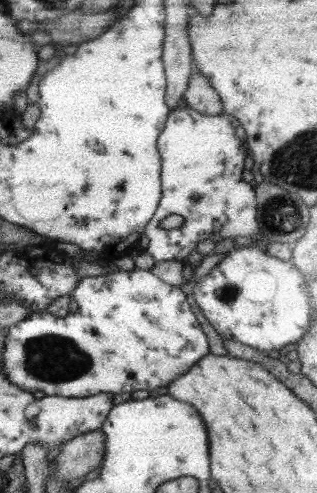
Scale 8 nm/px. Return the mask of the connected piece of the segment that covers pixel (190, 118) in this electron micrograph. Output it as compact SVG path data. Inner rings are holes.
M181 104L169 113L164 129L157 139L161 157L161 198L155 214L146 225L144 233L150 239L146 252L155 261L179 261L183 265L192 251L197 251L198 241L213 241L215 244L236 237L257 237L261 235L257 220L257 199L255 189L242 180L244 158L247 149L234 133L228 116L209 116L198 113L188 104ZM168 215L182 215L184 222L174 229L160 228L159 223Z

